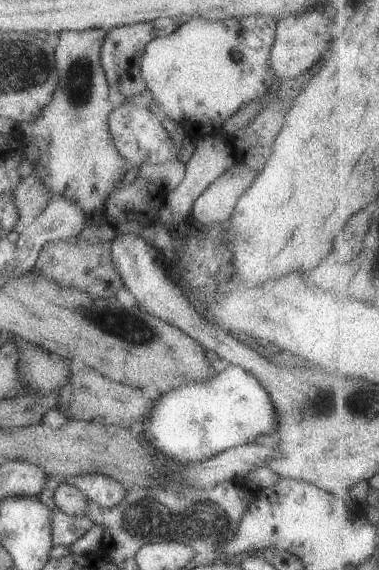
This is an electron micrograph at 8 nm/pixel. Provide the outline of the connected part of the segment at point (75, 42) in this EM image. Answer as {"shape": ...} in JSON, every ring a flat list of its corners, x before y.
{"shape":[[93,28,60,31,55,47,59,85,50,104,31,123,20,123,26,140,26,158,55,194,74,199,87,214,87,226,106,221,105,202,128,168,109,129,109,116,116,106,109,97,109,84,101,63,101,48,108,31]]}

